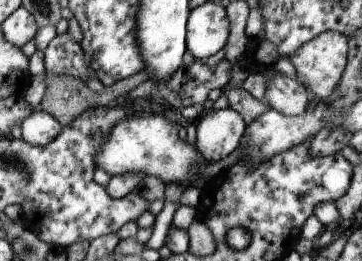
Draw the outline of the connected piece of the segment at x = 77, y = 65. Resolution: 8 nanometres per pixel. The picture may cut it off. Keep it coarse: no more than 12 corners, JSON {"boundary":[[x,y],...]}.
{"boundary":[[55,34],[43,52],[44,74],[73,76],[95,74],[79,43]]}

